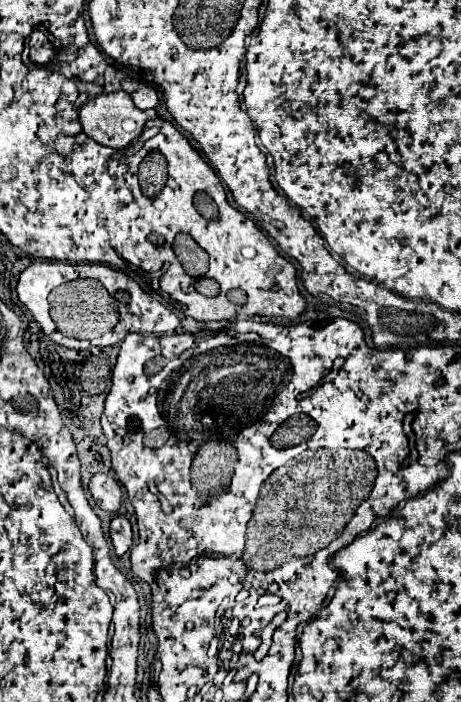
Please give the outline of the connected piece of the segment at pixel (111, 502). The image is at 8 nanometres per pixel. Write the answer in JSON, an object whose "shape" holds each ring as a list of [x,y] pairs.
{"shape":[[[95,473],[91,477],[91,481],[89,481],[89,491],[91,491],[95,503],[101,509],[117,515],[117,511],[121,507],[123,493],[121,493],[119,483],[111,475],[107,475],[107,473]]]}

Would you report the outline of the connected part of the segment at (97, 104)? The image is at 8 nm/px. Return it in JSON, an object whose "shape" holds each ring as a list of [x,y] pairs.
{"shape":[[[125,91],[119,93],[103,93],[97,95],[95,99],[87,101],[81,111],[79,111],[79,123],[83,127],[83,133],[91,139],[95,139],[101,145],[107,145],[111,149],[123,149],[129,145],[129,141],[133,141],[135,137],[139,137],[139,133],[143,131],[143,125],[147,119],[153,119],[157,115],[155,109],[151,111],[139,111],[133,103],[131,97]]]}

